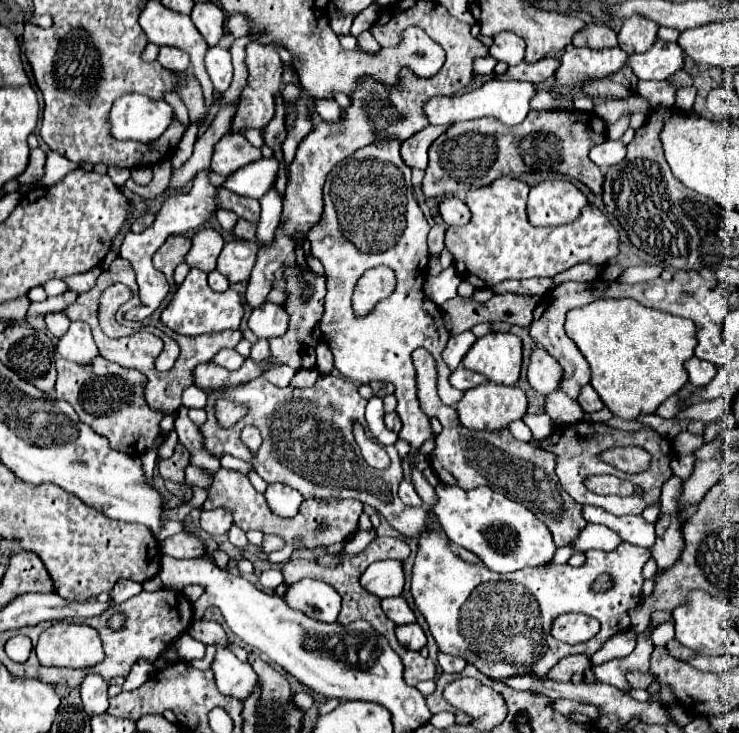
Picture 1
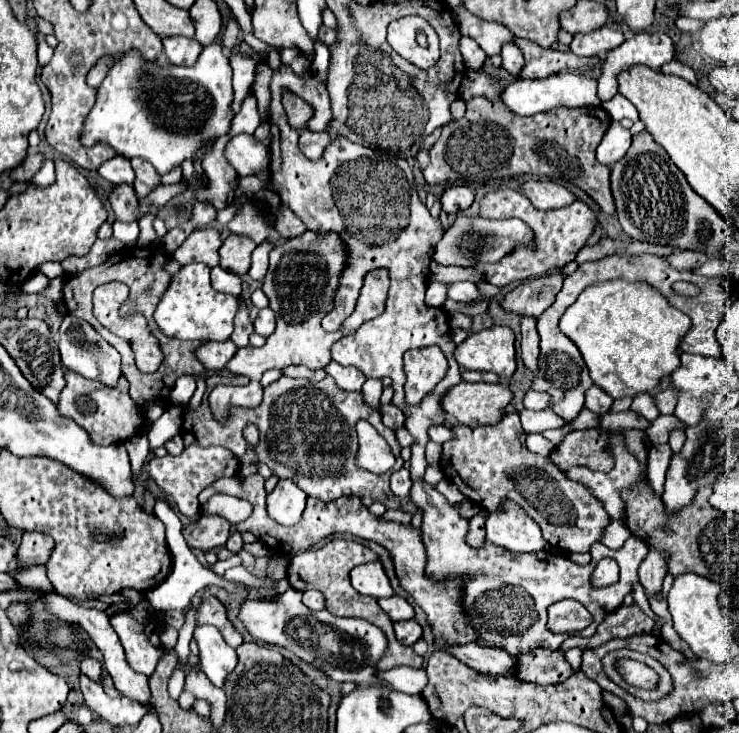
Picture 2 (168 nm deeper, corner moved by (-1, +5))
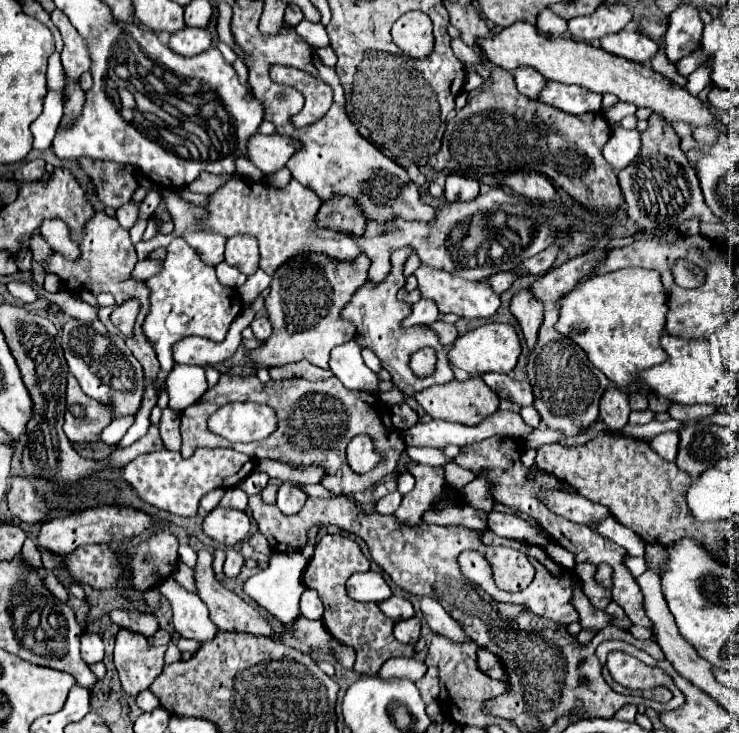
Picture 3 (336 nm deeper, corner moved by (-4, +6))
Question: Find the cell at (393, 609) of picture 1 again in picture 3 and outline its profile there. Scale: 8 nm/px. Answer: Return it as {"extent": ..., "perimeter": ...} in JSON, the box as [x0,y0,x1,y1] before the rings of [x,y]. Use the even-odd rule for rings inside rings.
{"extent":[378,596,414,622],"perimeter":[[[392,596],[392,598],[388,598],[388,600],[378,602],[378,608],[380,608],[388,618],[392,618],[394,622],[406,620],[406,618],[412,618],[412,616],[414,616],[412,604],[410,604],[406,598],[398,598],[398,596]]]}

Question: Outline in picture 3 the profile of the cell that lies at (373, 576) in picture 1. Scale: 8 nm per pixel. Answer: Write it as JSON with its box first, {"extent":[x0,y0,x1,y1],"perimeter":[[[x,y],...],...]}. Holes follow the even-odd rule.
{"extent":[348,572,392,602],"perimeter":[[[362,572],[354,574],[348,584],[348,594],[358,602],[382,602],[392,596],[390,586],[378,572]]]}

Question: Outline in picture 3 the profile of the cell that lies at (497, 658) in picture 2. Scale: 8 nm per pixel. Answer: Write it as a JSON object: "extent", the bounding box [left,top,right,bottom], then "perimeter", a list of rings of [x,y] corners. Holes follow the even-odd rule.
{"extent":[420,596,466,642],"perimeter":[[[422,596],[420,598],[420,610],[422,610],[428,626],[432,628],[432,632],[442,634],[442,636],[448,636],[448,638],[452,638],[456,642],[464,642],[466,640],[466,634],[460,628],[460,624],[454,622],[448,616],[448,612],[440,606],[438,600],[434,600],[430,596]]]}

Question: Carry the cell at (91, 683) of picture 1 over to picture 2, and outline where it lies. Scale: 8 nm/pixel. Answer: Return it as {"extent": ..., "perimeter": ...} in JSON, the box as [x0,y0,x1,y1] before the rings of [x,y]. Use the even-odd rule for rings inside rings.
{"extent":[81,657,103,685],"perimeter":[[[89,657],[89,659],[83,659],[83,661],[81,661],[81,673],[83,673],[83,675],[89,675],[89,679],[93,679],[95,683],[101,683],[101,685],[103,685],[103,675],[101,675],[101,671],[103,671],[103,667],[101,667],[101,663],[99,663],[97,659]]]}

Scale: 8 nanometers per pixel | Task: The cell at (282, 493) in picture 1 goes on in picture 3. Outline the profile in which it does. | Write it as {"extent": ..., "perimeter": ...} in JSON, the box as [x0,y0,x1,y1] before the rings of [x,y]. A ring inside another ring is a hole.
{"extent":[276,482,306,514],"perimeter":[[[284,482],[278,488],[278,498],[276,498],[276,506],[280,508],[280,512],[284,514],[296,514],[300,512],[300,508],[306,502],[306,494],[300,486],[292,484],[292,482]]]}

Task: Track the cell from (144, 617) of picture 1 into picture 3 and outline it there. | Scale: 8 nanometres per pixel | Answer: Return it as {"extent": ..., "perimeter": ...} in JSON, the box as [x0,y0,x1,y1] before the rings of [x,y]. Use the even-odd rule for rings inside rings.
{"extent":[114,628,166,696],"perimeter":[[[122,628],[116,636],[114,648],[114,666],[118,670],[122,688],[128,694],[136,696],[162,674],[166,646],[152,648],[146,642],[146,636],[132,636],[130,630]]]}

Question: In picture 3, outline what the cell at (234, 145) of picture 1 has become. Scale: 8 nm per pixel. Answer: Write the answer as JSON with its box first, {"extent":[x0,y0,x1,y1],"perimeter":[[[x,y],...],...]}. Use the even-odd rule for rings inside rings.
{"extent":[248,134,302,174],"perimeter":[[[254,134],[248,142],[248,158],[264,172],[264,174],[274,174],[276,170],[284,168],[286,162],[296,154],[296,150],[302,148],[300,140],[282,136],[282,134]]]}

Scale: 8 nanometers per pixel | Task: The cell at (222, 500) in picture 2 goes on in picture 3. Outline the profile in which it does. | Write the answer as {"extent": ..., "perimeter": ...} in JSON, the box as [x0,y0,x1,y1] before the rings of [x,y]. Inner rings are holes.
{"extent":[220,486,248,510],"perimeter":[[[232,486],[226,490],[224,498],[220,500],[220,506],[222,508],[236,508],[236,510],[246,510],[246,504],[248,504],[248,496],[238,488],[238,486]]]}

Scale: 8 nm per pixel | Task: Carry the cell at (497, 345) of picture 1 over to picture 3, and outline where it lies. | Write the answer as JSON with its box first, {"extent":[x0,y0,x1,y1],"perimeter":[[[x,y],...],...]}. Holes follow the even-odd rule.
{"extent":[448,324,520,376],"perimeter":[[[484,324],[480,328],[474,328],[464,336],[458,336],[448,352],[450,364],[466,370],[472,376],[480,376],[486,372],[510,374],[512,368],[516,366],[518,356],[520,356],[520,340],[510,324]]]}

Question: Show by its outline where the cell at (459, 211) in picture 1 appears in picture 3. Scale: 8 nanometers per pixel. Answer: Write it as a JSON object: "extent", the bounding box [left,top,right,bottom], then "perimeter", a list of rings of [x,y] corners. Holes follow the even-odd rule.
{"extent":[444,174,478,202],"perimeter":[[[450,174],[446,178],[446,188],[444,188],[444,196],[448,202],[456,202],[456,200],[474,200],[478,196],[478,182],[466,176],[458,176],[458,174]]]}

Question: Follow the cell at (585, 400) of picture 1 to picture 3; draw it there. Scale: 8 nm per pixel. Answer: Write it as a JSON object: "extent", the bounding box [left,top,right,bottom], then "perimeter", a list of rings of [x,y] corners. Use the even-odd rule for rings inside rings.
{"extent":[600,386,630,432],"perimeter":[[[610,386],[610,388],[604,392],[602,400],[600,400],[600,420],[602,420],[612,432],[618,432],[620,428],[626,426],[628,414],[630,414],[628,394],[624,394],[622,390],[618,390],[616,386]]]}

